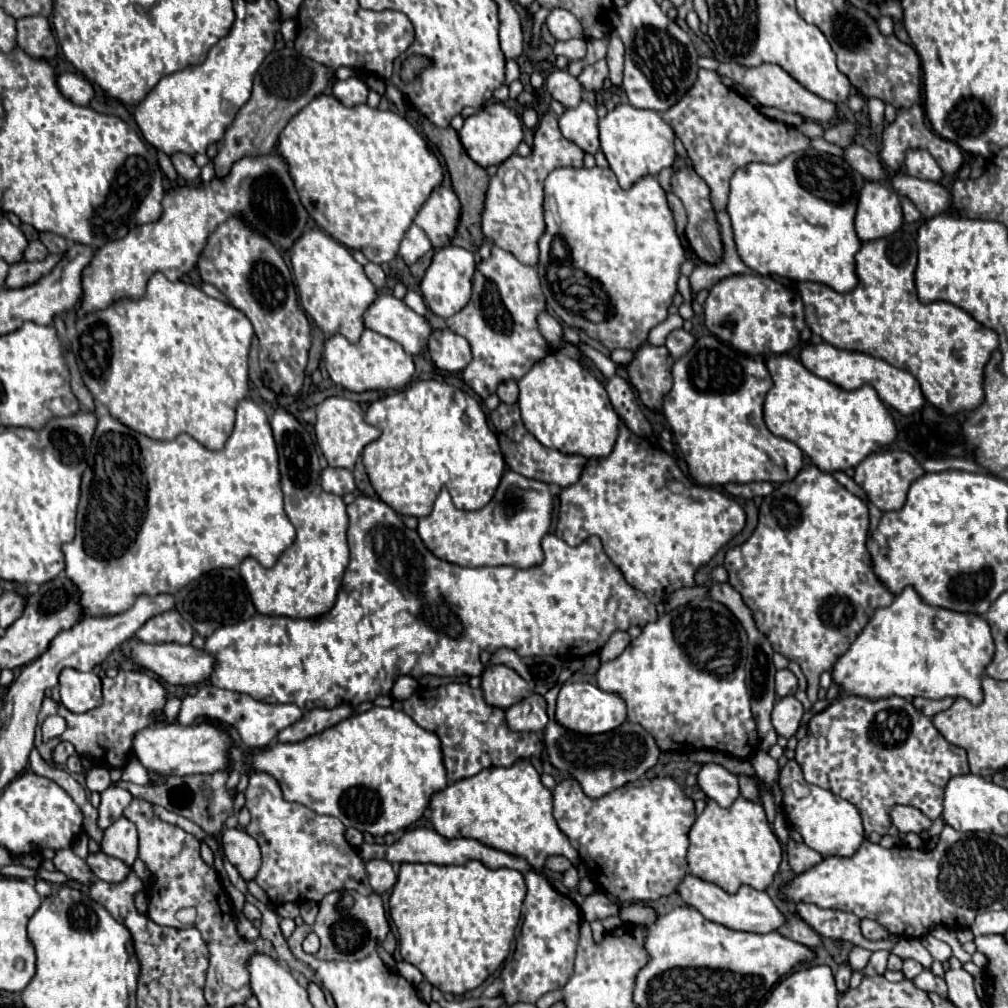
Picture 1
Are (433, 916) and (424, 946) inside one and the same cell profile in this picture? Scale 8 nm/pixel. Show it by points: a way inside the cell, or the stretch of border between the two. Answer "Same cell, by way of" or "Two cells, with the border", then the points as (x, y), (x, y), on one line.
Same cell, by way of (438, 940)

